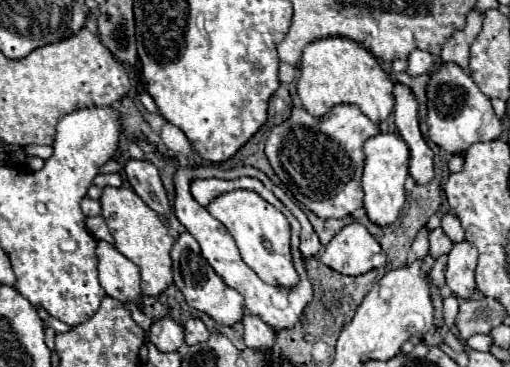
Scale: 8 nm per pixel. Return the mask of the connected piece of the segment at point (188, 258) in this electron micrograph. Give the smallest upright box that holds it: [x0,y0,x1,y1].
[170,233,244,327]

